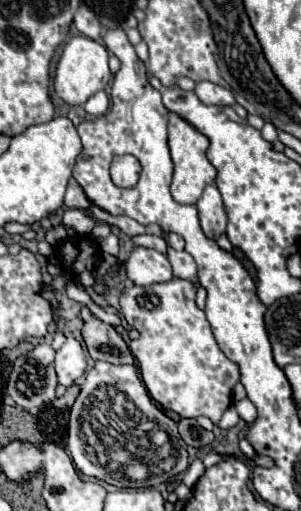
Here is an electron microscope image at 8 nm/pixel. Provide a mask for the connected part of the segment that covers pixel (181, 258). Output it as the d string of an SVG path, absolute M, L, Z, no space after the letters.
M167 245L167 259L169 259L171 267L173 267L173 275L175 275L175 277L189 279L189 281L193 281L195 285L199 285L199 281L197 281L197 265L195 265L195 261L191 259L189 253L185 253L185 251L175 251L173 247Z

